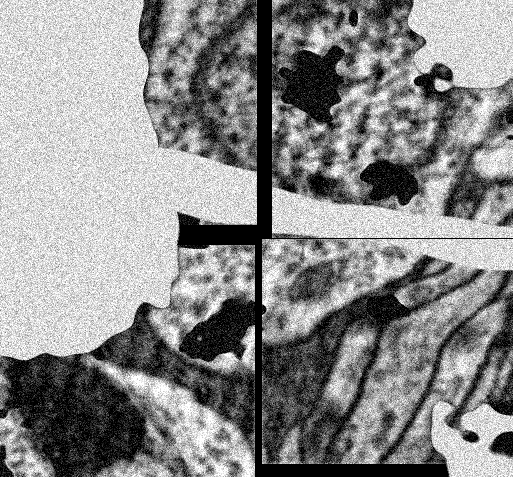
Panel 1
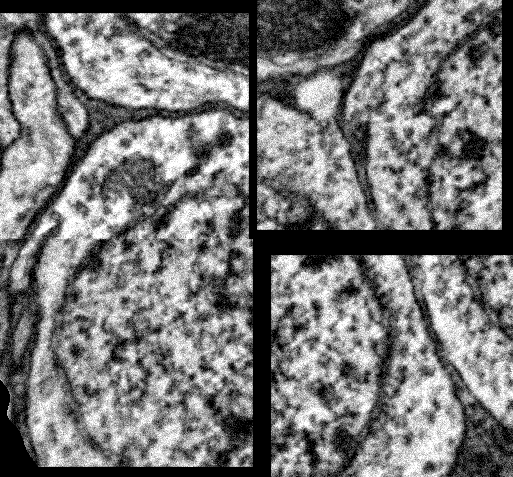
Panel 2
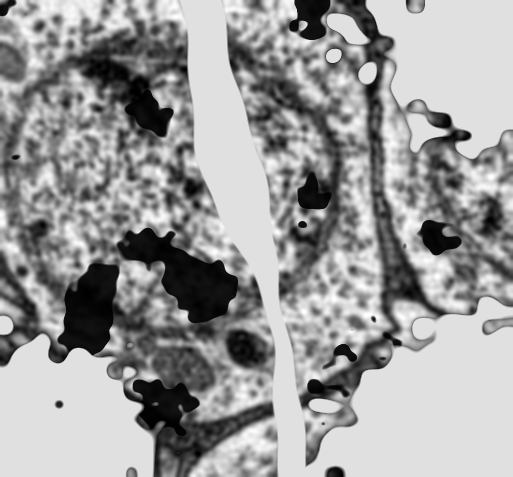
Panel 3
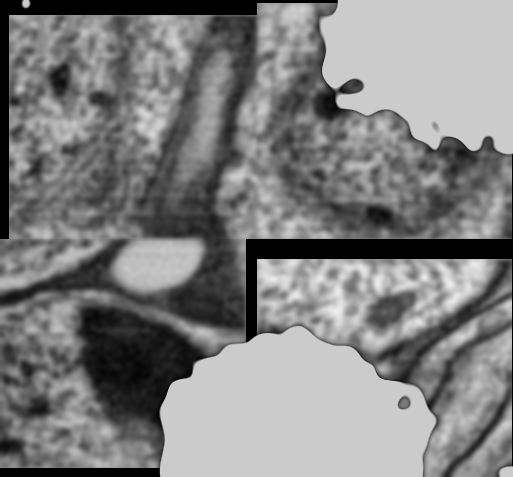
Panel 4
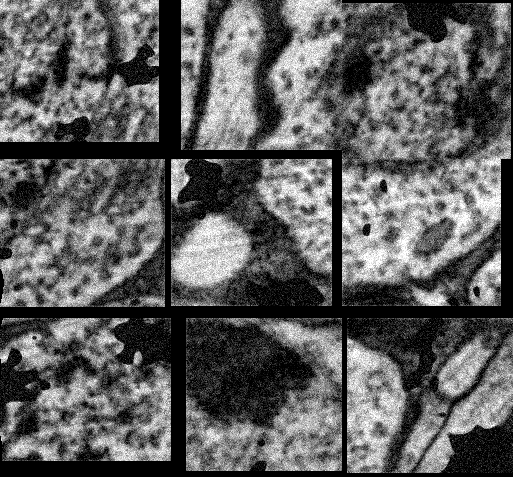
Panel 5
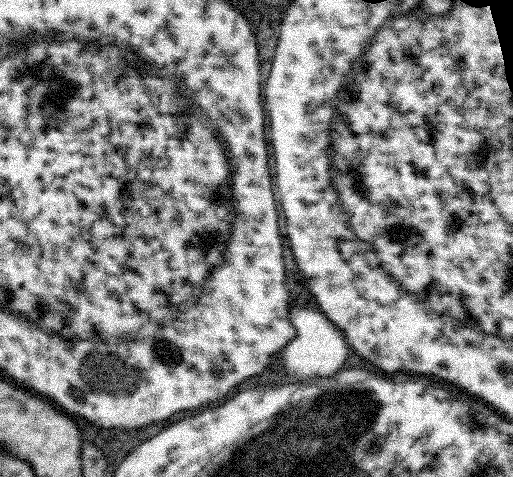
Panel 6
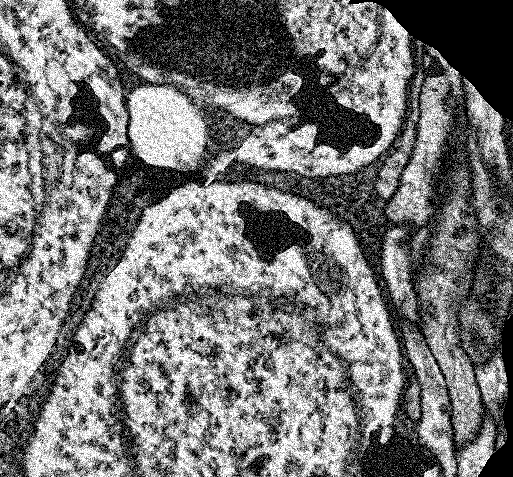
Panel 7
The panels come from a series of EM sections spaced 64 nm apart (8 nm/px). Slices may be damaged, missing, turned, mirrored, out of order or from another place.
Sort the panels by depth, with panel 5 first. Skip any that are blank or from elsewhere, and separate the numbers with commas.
5, 4, 1, 7, 3, 6, 2

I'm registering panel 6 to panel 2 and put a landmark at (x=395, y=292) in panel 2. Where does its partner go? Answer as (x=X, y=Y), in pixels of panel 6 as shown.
(x=252, y=177)

